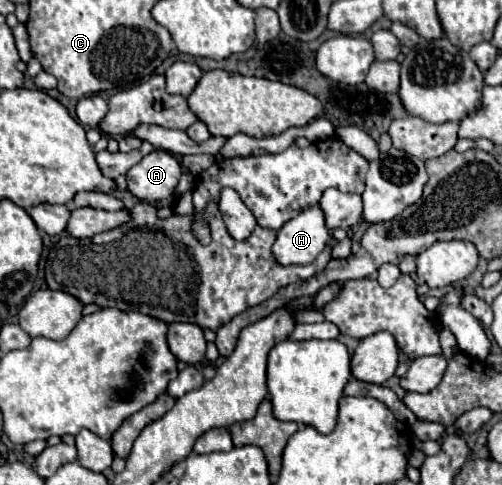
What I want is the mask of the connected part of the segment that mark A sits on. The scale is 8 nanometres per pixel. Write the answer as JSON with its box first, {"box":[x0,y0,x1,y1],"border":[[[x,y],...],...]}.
{"box":[127,151,179,201],"border":[[[153,151],[127,171],[127,189],[141,201],[161,201],[175,195],[179,177],[179,161],[167,151]]]}

